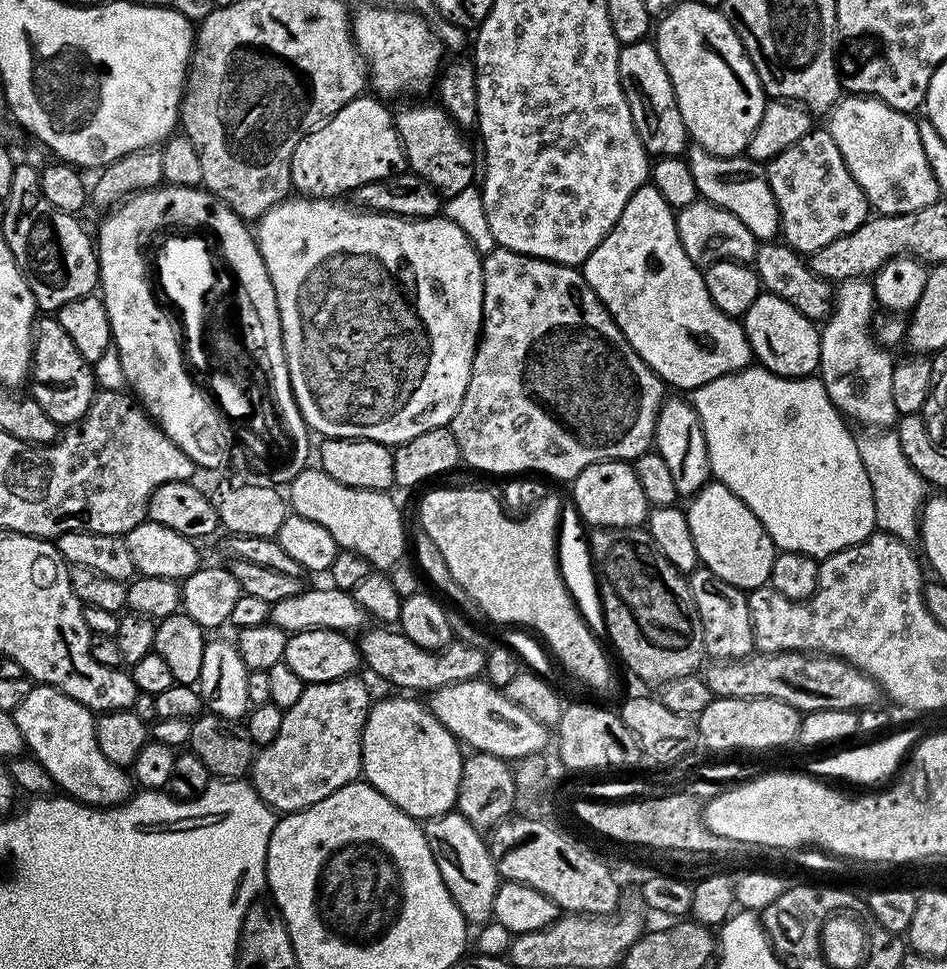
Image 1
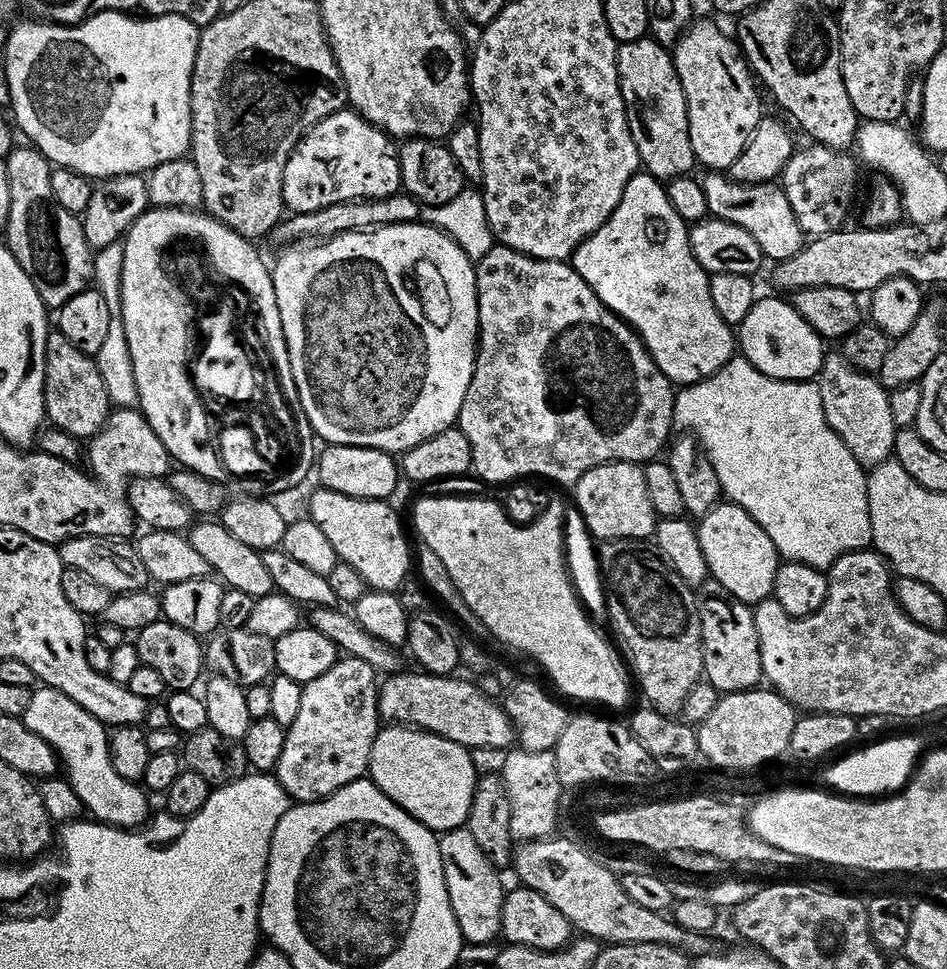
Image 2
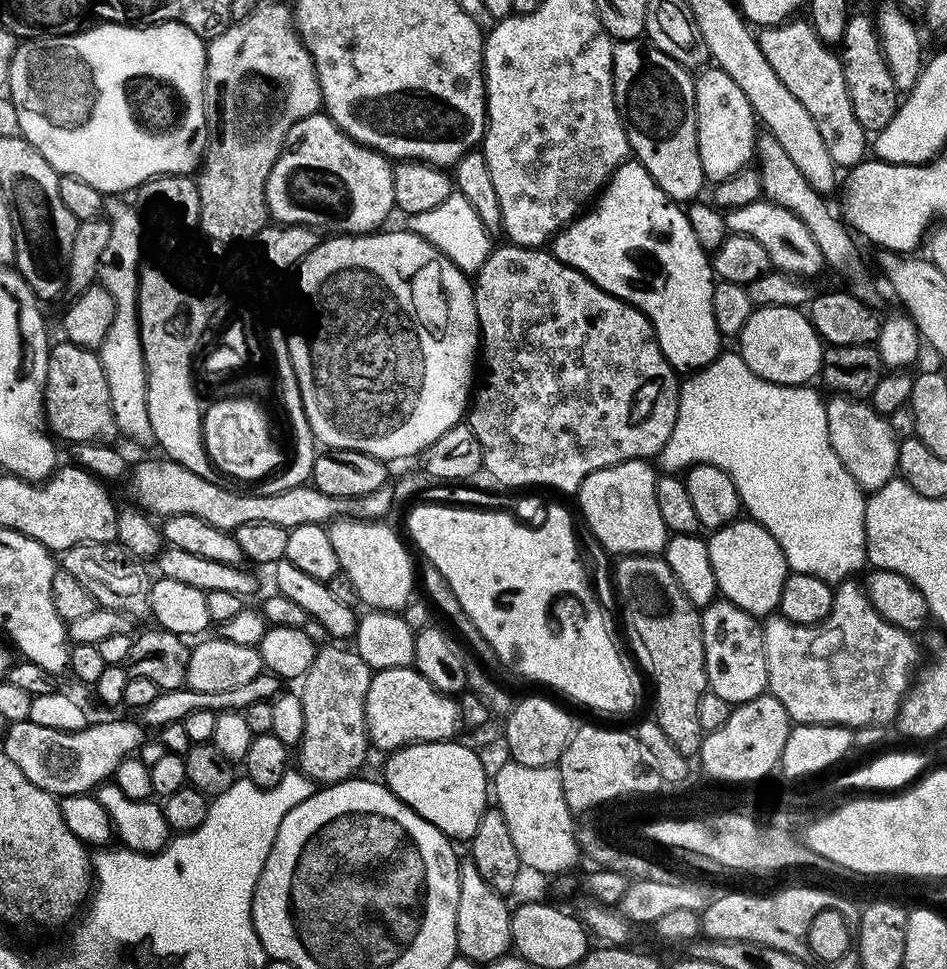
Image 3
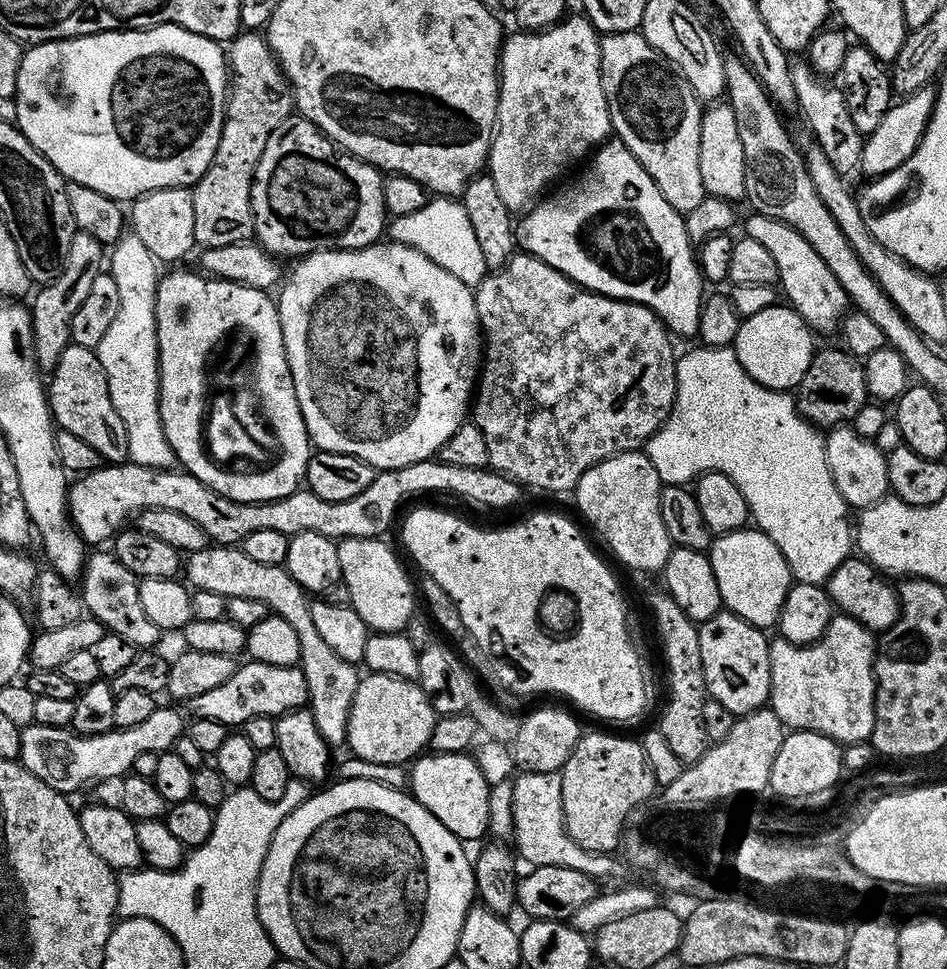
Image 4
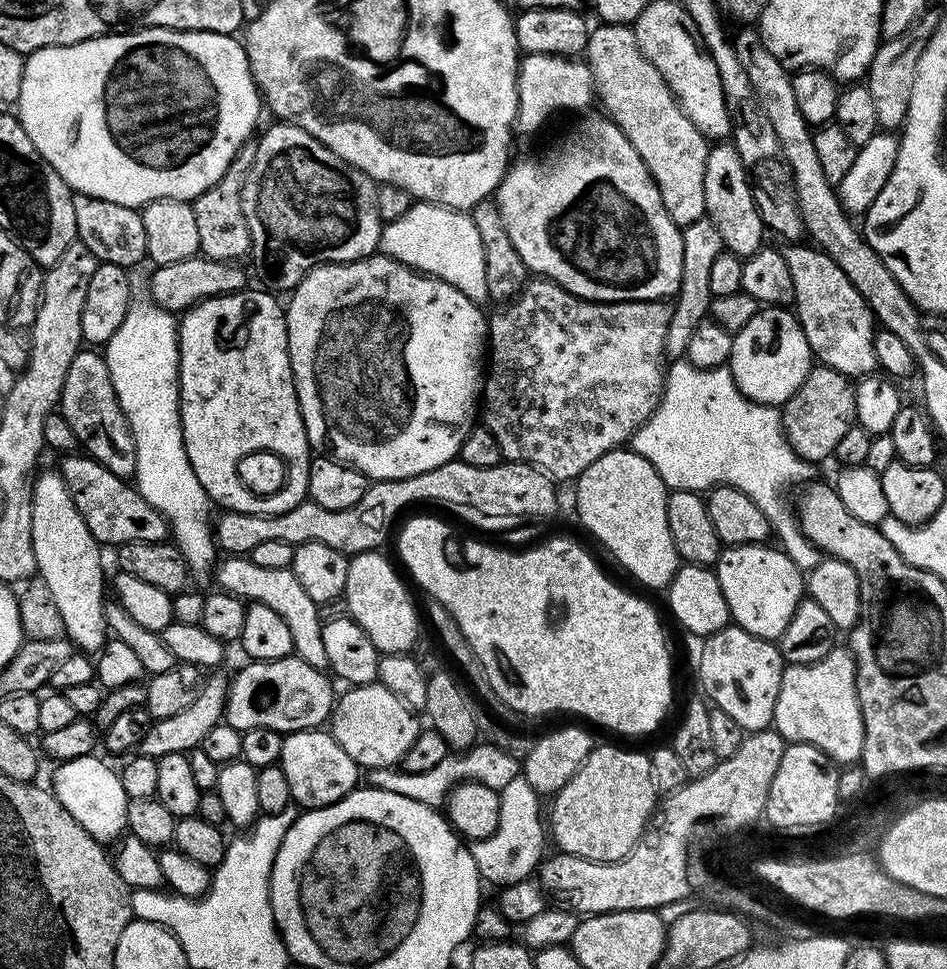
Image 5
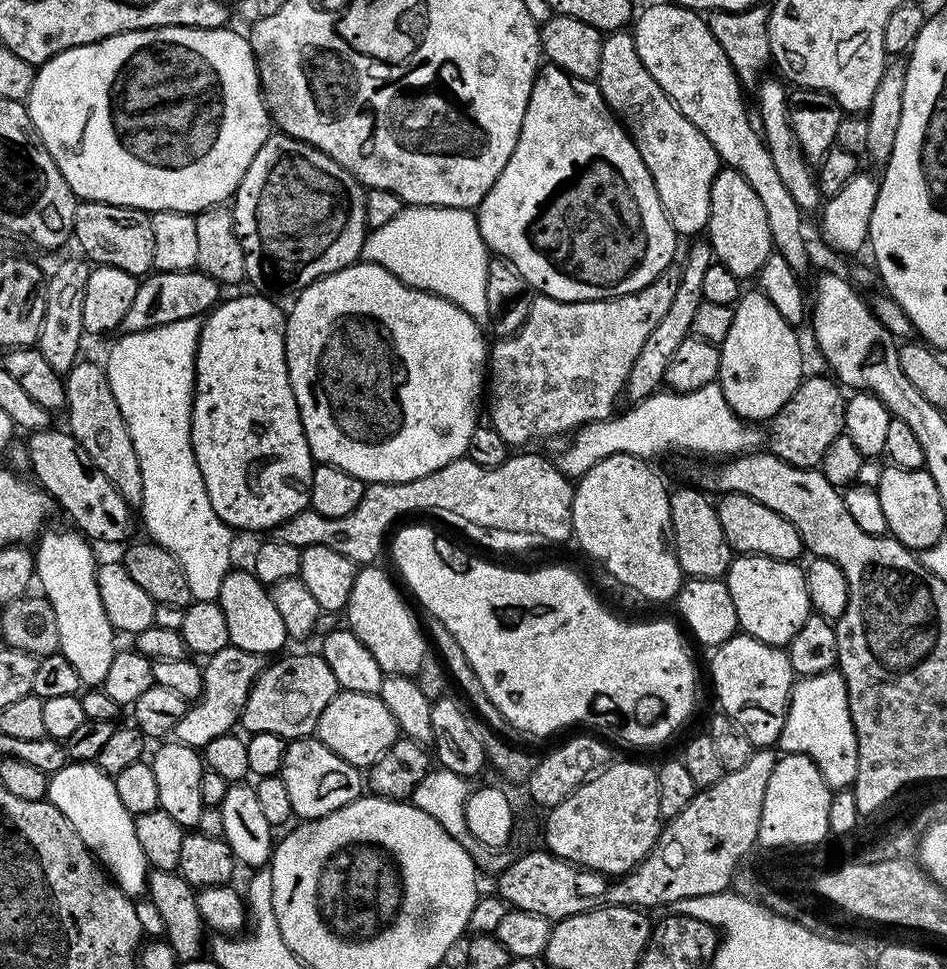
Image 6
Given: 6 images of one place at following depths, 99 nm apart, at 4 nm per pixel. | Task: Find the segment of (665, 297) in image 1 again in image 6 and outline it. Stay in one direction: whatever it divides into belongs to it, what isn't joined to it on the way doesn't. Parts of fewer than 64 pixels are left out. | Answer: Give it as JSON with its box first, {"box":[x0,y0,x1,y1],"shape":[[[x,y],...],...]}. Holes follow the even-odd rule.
{"box":[475,63,678,302],"shape":[[[545,63],[536,74],[536,81],[530,94],[530,102],[526,106],[526,118],[522,118],[522,130],[518,134],[518,142],[514,146],[514,154],[510,154],[510,162],[498,174],[494,186],[482,198],[479,208],[475,209],[475,231],[482,234],[484,245],[493,257],[507,262],[522,274],[533,293],[570,302],[586,302],[587,300],[609,300],[611,296],[634,294],[646,286],[650,286],[659,276],[665,275],[676,256],[676,240],[678,233],[672,229],[666,214],[662,210],[662,202],[658,198],[658,190],[650,178],[650,170],[646,170],[646,162],[642,162],[639,150],[626,131],[623,124],[614,115],[604,95],[600,92],[599,83],[583,80],[564,72],[555,64]]]}

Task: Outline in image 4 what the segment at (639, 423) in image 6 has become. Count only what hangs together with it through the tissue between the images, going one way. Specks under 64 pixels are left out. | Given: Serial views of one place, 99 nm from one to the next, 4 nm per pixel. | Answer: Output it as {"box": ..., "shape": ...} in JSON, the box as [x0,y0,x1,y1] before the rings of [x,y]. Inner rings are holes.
{"box":[646,346,854,585],"shape":[[[696,346],[693,352],[688,352],[685,356],[683,353],[676,361],[674,406],[670,410],[664,425],[649,438],[646,445],[646,455],[650,458],[654,470],[658,470],[658,478],[664,484],[687,485],[689,482],[695,481],[696,477],[701,476],[703,472],[726,474],[726,478],[730,478],[730,482],[734,482],[734,486],[738,486],[738,490],[742,490],[742,498],[746,498],[748,510],[755,527],[759,531],[765,532],[774,542],[774,546],[778,546],[778,550],[782,550],[782,554],[792,571],[793,581],[802,584],[823,585],[838,570],[838,566],[842,566],[842,562],[849,559],[851,552],[848,551],[853,551],[854,548],[854,528],[850,523],[850,516],[848,520],[850,509],[848,503],[842,498],[842,494],[838,494],[838,486],[834,486],[832,471],[824,453],[824,441],[825,437],[800,415],[796,408],[795,399],[787,391],[762,386],[758,382],[754,382],[754,378],[750,378],[750,374],[746,374],[746,370],[742,370],[742,366],[736,357],[735,347],[709,348],[707,346]]]}

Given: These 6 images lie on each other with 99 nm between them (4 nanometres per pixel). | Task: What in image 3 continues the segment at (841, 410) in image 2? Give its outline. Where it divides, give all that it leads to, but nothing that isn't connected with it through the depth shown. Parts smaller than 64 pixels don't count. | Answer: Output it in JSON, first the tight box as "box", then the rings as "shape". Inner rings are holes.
{"box":[826,394,897,494],"shape":[[[839,394],[833,395],[831,399],[826,404],[830,446],[834,446],[834,454],[838,454],[842,466],[846,466],[850,478],[854,478],[857,486],[868,494],[877,492],[897,475],[897,438],[890,430],[887,419],[877,413],[871,403]]]}

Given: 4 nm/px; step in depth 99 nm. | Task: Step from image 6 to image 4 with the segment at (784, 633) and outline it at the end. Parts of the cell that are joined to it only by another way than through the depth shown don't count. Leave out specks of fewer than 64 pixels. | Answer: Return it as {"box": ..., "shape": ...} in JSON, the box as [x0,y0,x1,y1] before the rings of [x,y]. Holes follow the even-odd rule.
{"box":[707,526,794,630],"shape":[[[745,526],[739,532],[715,537],[707,554],[714,566],[714,578],[718,578],[721,605],[755,628],[768,630],[771,624],[773,627],[779,621],[782,602],[786,602],[788,589],[794,583],[782,550],[774,546],[765,532]]]}

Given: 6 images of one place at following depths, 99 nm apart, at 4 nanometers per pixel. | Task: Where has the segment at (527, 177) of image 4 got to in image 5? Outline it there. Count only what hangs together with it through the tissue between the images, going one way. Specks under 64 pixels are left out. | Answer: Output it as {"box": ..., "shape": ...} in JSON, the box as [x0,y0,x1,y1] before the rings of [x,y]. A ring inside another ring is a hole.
{"box":[515,52,596,136],"shape":[[[533,52],[531,54],[525,55],[523,59],[520,61],[520,72],[516,76],[518,78],[518,114],[516,115],[516,127],[515,131],[517,133],[520,132],[524,136],[532,136],[536,131],[539,130],[540,127],[543,126],[544,123],[547,122],[551,116],[556,116],[559,112],[580,112],[583,113],[585,110],[583,108],[588,108],[592,104],[594,104],[594,97],[596,96],[596,78],[592,75],[591,68],[588,67],[587,63],[583,59],[573,58],[570,56],[551,56],[550,54],[538,54],[537,52]]]}

